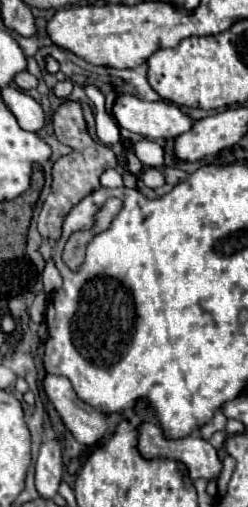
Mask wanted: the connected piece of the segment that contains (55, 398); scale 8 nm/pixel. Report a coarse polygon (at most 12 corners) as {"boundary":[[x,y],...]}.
{"boundary":[[48,373],[46,397],[76,441],[96,445],[114,433],[122,413],[80,401],[72,383]]}

